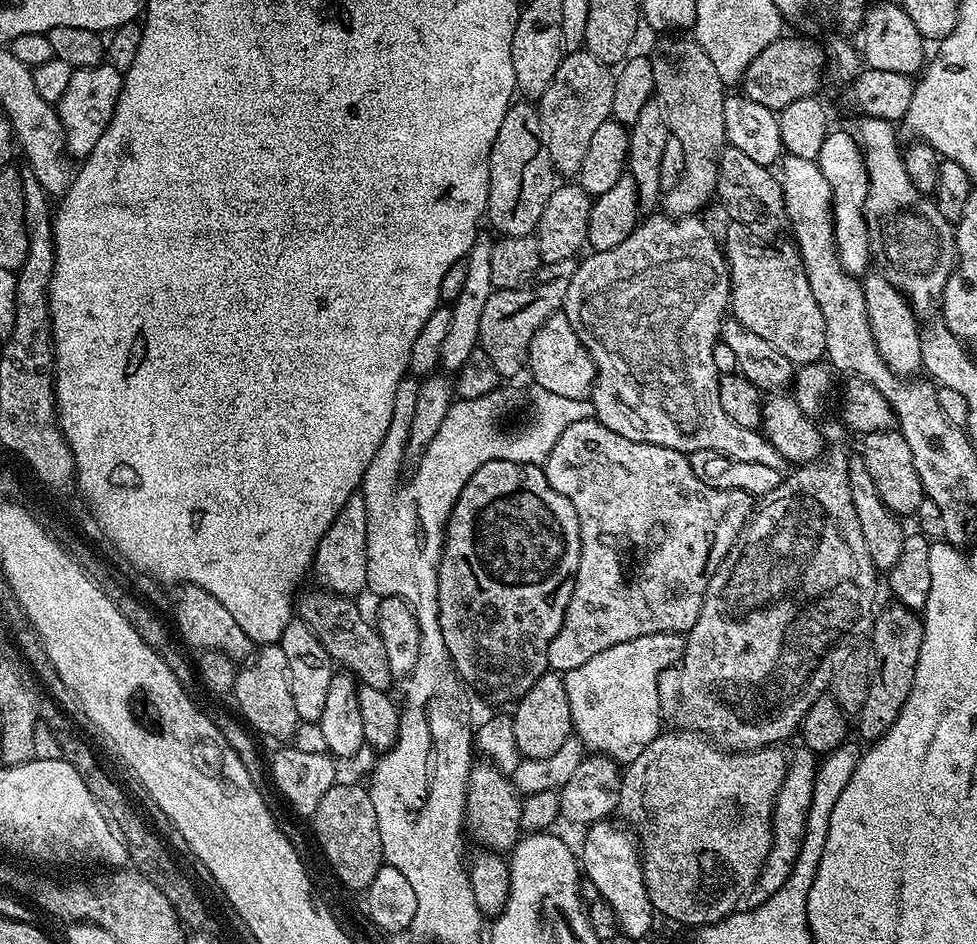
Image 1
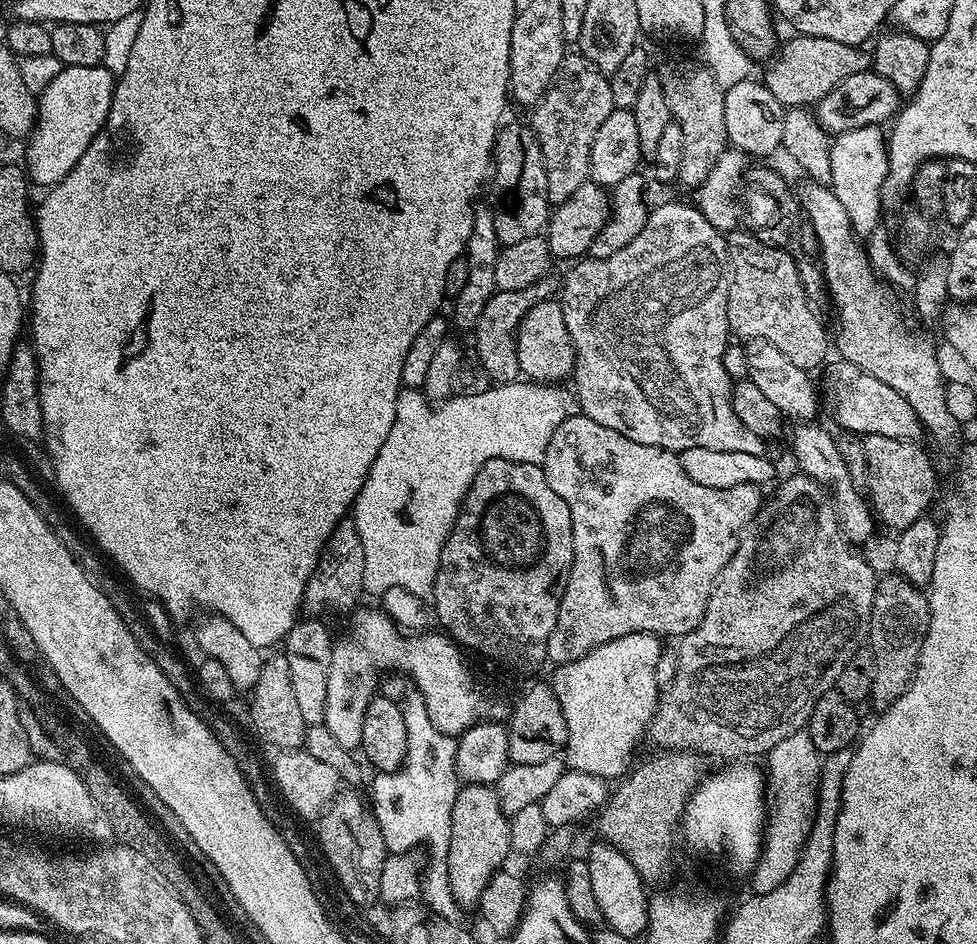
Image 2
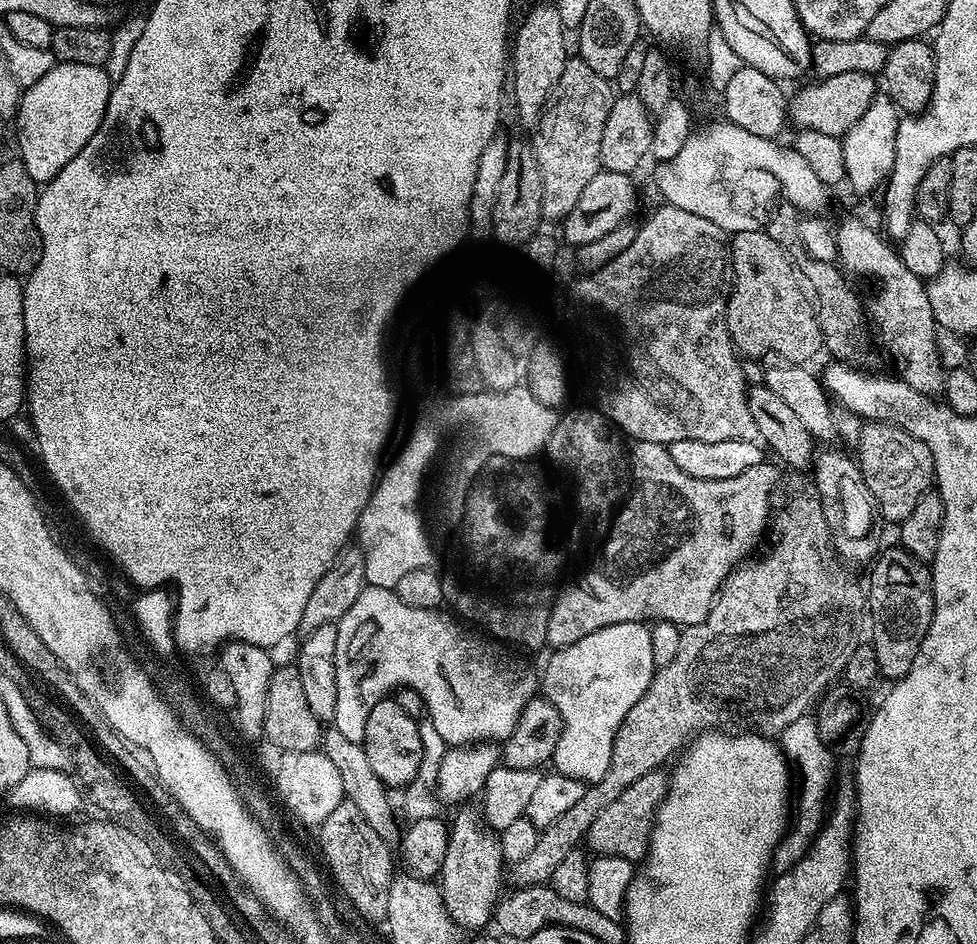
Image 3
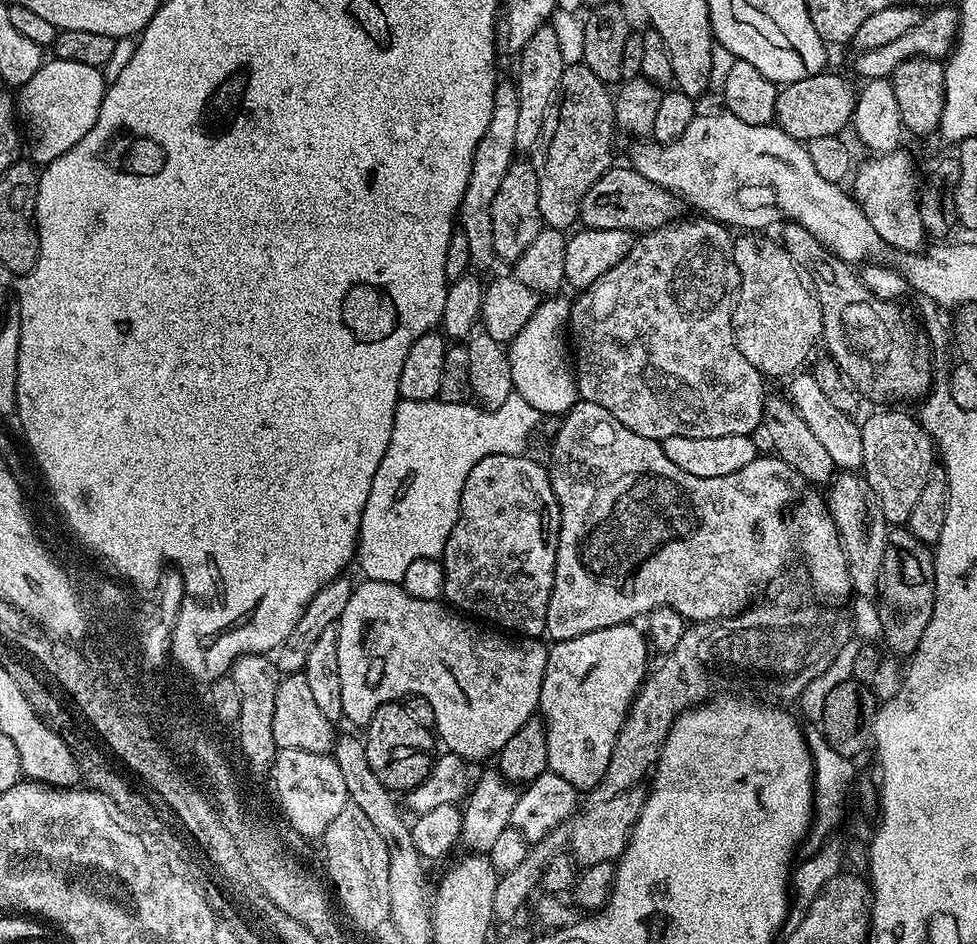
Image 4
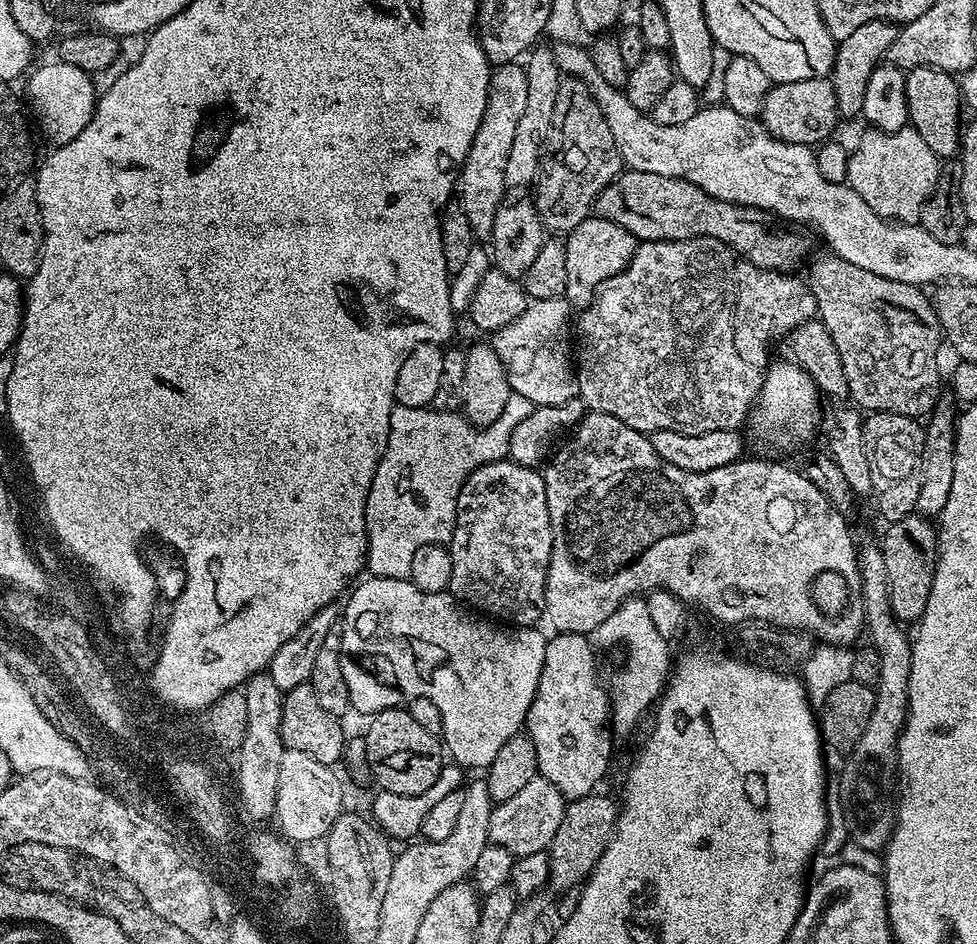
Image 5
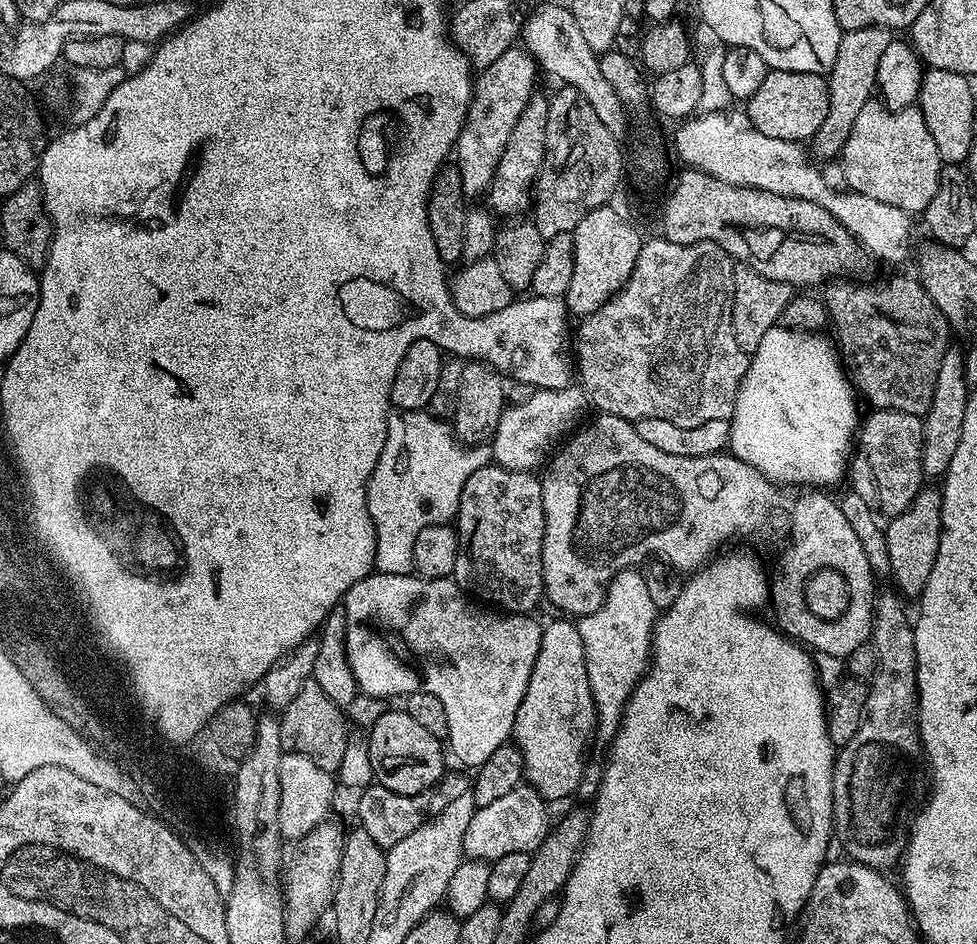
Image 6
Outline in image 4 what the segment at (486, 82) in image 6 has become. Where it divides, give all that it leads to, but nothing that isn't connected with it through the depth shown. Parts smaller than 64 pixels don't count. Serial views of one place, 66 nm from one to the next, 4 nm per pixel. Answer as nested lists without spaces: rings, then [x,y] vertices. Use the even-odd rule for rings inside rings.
[[[497,83],[494,90],[494,110],[490,114],[490,126],[486,126],[486,134],[482,134],[482,142],[474,152],[474,162],[470,168],[470,182],[466,186],[466,194],[462,194],[458,213],[459,231],[466,234],[466,243],[470,245],[472,268],[488,268],[497,263],[494,250],[494,222],[492,207],[494,194],[498,194],[498,186],[502,186],[502,178],[506,178],[506,170],[514,162],[518,149],[514,138],[518,127],[518,90],[515,83]]]

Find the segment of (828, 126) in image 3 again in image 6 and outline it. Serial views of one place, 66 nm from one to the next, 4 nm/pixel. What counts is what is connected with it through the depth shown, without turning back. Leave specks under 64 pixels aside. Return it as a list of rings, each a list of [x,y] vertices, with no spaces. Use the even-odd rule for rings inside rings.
[[[770,70],[762,78],[762,86],[746,101],[750,122],[762,134],[770,138],[782,138],[793,142],[811,141],[812,135],[826,122],[830,110],[828,82],[824,76],[805,72],[778,72]]]

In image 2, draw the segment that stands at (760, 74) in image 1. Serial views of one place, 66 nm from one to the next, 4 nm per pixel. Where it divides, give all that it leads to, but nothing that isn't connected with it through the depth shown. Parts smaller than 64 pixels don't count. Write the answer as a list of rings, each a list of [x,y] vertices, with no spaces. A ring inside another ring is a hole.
[[[813,36],[791,37],[793,40],[781,43],[778,51],[767,61],[762,82],[778,98],[778,102],[788,108],[815,106],[836,84],[841,84],[850,74],[862,74],[872,68],[871,51],[863,47],[834,42],[830,38],[814,38]]]

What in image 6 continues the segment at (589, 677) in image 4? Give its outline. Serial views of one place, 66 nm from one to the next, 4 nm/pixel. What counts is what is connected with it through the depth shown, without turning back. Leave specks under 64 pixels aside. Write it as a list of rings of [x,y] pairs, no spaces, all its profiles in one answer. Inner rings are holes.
[[[556,619],[560,620],[543,625],[542,646],[511,734],[524,759],[523,779],[536,788],[546,802],[564,800],[579,790],[584,776],[584,751],[592,731],[598,728],[579,630],[571,619]]]

